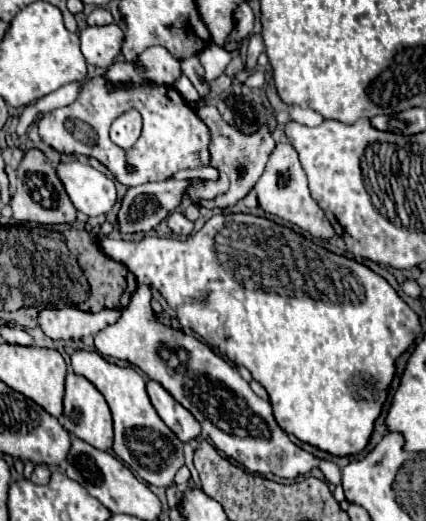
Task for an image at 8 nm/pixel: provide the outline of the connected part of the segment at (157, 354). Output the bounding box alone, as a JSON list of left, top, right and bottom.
[97,285,341,484]

